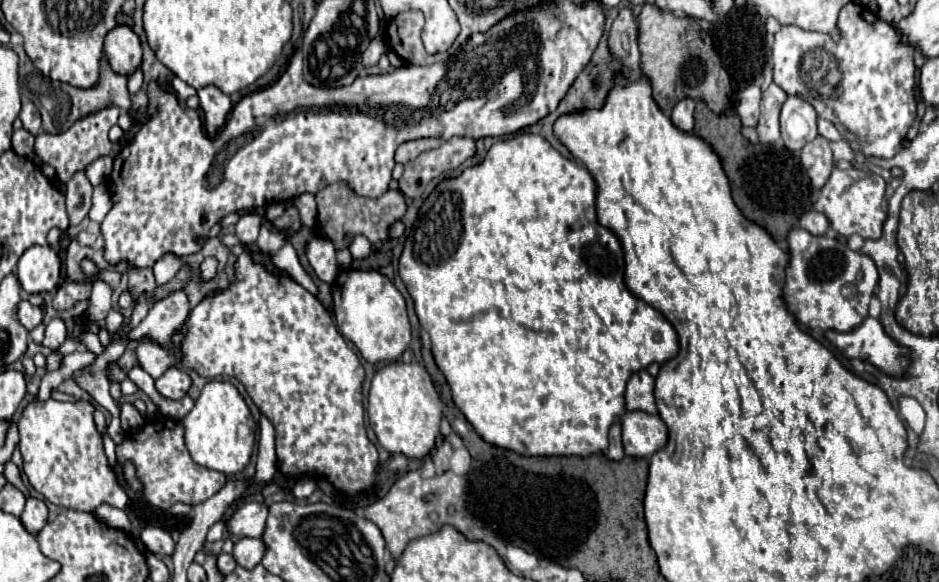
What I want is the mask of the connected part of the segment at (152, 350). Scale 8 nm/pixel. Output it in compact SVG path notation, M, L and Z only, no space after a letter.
M139 343L135 349L135 355L139 359L139 363L143 365L143 369L153 377L161 377L161 373L165 373L165 369L169 369L173 365L173 355L169 351L165 351L163 347L149 343Z

